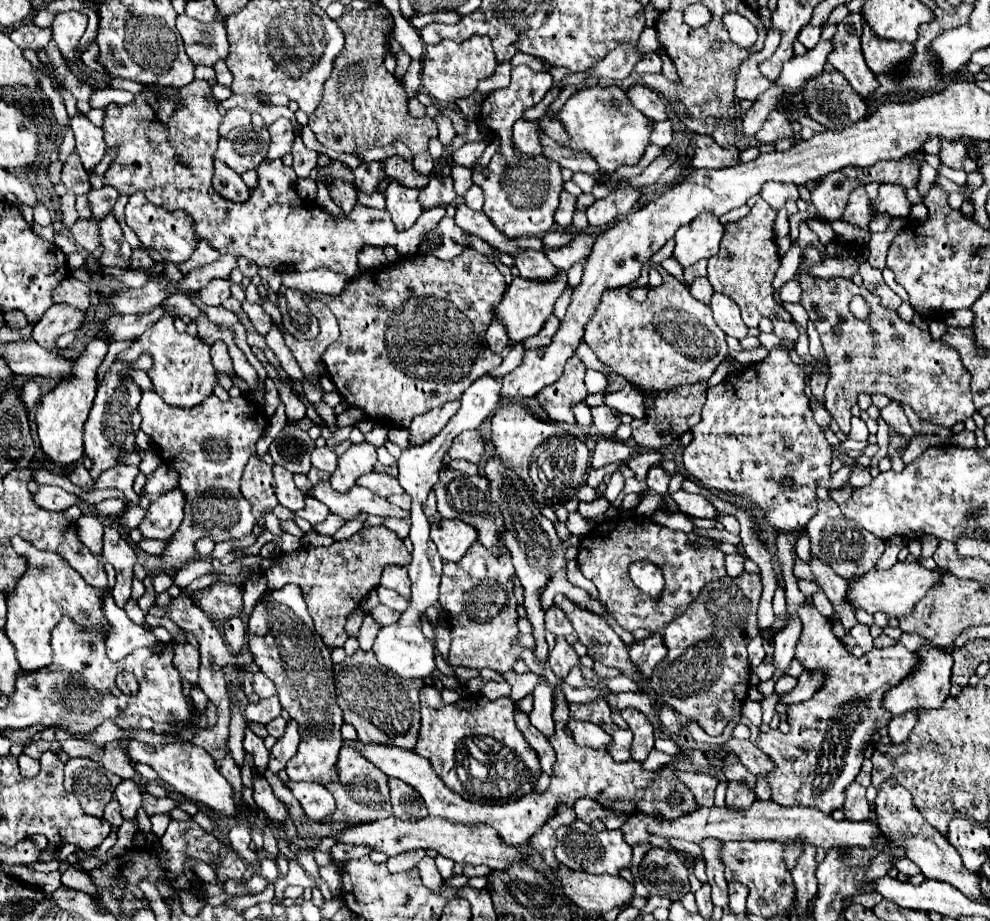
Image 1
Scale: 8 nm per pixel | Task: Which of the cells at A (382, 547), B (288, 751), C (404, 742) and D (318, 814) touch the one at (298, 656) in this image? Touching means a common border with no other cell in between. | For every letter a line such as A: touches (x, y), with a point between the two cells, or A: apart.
A: touches (306, 608)
B: touches (299, 740)
C: touches (336, 695)
D: touches (306, 781)

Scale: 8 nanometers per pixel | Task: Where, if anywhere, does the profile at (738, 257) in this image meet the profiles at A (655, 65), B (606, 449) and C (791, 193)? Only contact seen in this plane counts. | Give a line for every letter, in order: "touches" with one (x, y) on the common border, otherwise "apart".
A: apart
B: apart
C: touches (769, 204)

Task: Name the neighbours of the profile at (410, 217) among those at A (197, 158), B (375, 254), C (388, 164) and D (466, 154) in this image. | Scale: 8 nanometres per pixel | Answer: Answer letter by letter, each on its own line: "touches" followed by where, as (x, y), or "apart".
A: touches (395, 226)
B: apart
C: touches (404, 185)
D: apart

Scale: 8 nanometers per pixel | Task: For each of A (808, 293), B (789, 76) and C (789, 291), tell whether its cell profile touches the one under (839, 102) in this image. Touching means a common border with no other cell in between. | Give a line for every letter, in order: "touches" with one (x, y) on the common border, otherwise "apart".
A: apart
B: touches (809, 78)
C: apart

